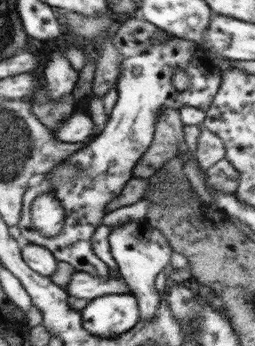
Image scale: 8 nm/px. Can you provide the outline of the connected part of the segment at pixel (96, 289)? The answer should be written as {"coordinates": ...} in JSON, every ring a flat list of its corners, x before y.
{"coordinates":[[75,272,66,285,69,296,92,300,107,294,132,294,125,280,118,274,93,277,89,273]]}

